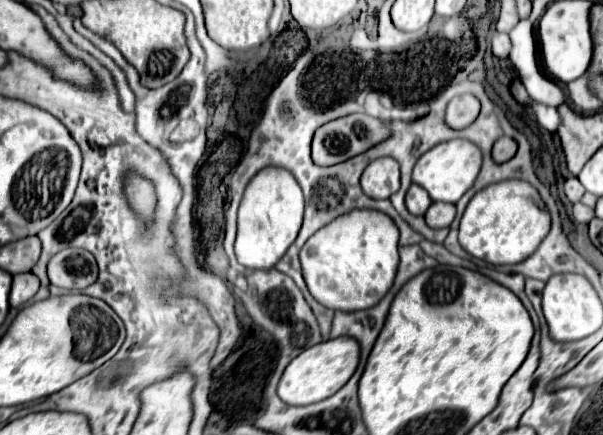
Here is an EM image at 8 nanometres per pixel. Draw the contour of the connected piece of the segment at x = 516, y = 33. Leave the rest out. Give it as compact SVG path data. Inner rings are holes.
M524 19L510 31L512 51L510 61L518 71L520 81L524 83L526 91L532 99L558 107L564 103L562 89L540 69L538 55L536 55L536 41L534 41L534 25Z

